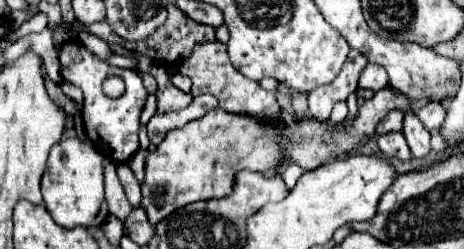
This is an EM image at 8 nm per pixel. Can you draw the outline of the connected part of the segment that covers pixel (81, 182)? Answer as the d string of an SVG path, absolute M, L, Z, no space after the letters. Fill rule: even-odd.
M79 138L61 140L51 148L45 174L41 178L41 192L45 206L53 220L65 228L73 226L101 226L107 218L103 206L103 160L105 156L97 152L91 144Z

